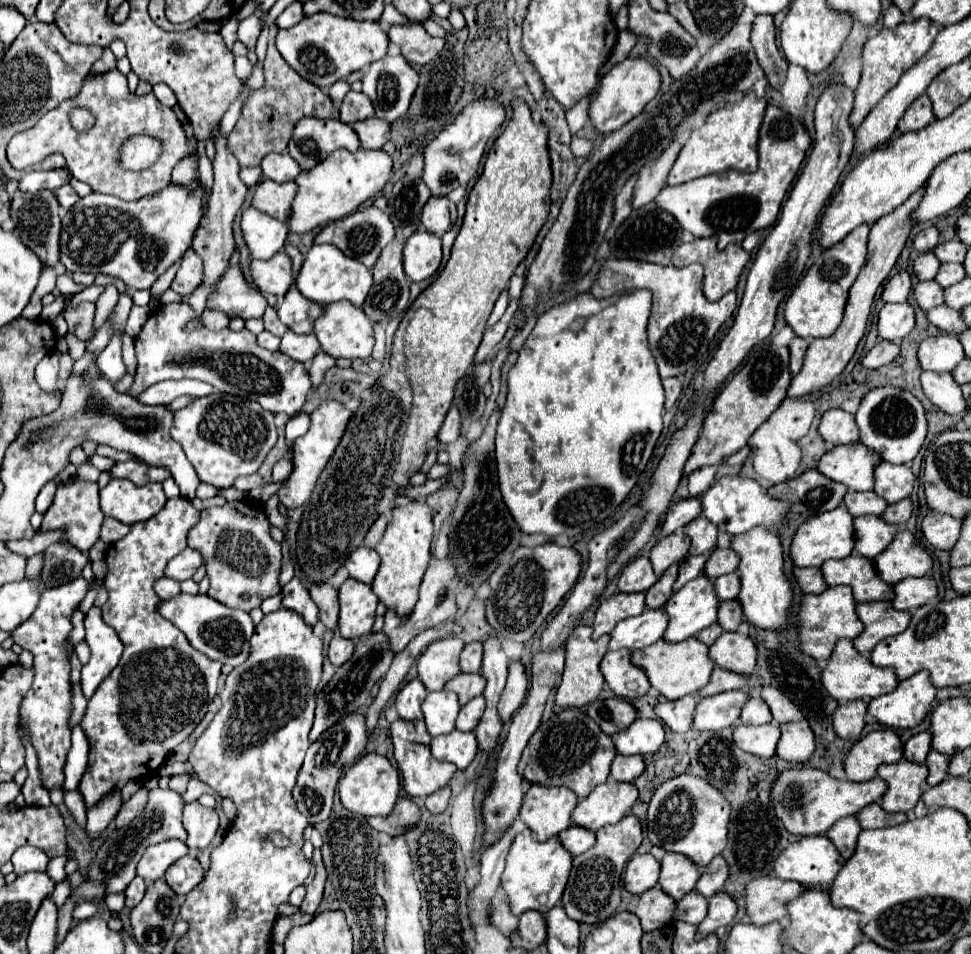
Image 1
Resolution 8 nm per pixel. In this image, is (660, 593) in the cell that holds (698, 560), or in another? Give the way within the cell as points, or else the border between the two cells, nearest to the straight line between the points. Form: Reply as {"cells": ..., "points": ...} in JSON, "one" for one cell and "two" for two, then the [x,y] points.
{"cells":"two","points":[[673,592],[674,583],[678,578],[679,564]]}

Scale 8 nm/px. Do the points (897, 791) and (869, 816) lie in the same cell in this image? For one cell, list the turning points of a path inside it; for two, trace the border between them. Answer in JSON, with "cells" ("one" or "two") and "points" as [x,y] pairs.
{"cells":"two","points":[[879,802],[879,804],[884,808],[884,811],[887,811],[888,813],[902,812],[908,814]]}

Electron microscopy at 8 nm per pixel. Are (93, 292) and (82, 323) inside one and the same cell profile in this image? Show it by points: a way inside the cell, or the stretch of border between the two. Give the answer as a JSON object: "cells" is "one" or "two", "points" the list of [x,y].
{"cells":"two","points":[[73,294],[71,300],[71,307],[76,307],[76,305],[78,305],[78,303],[82,303],[82,301],[89,301],[90,303],[95,303]]}

